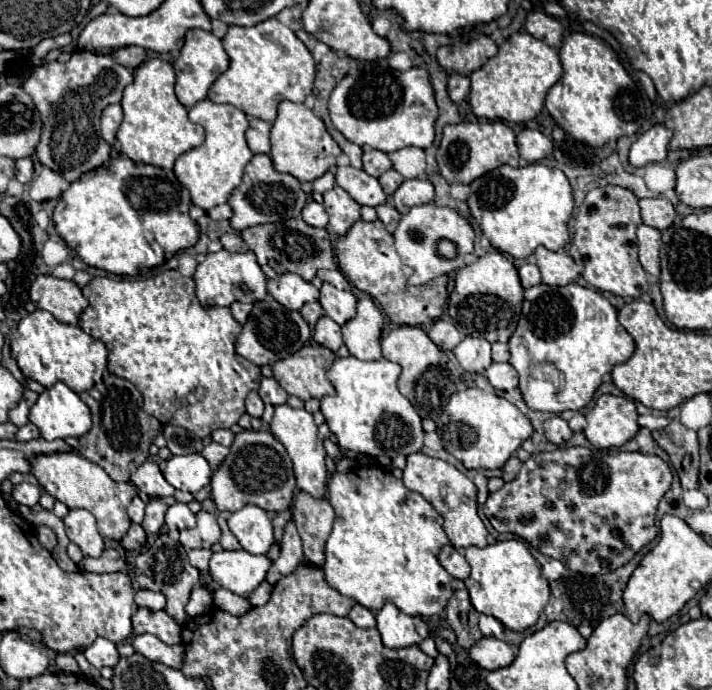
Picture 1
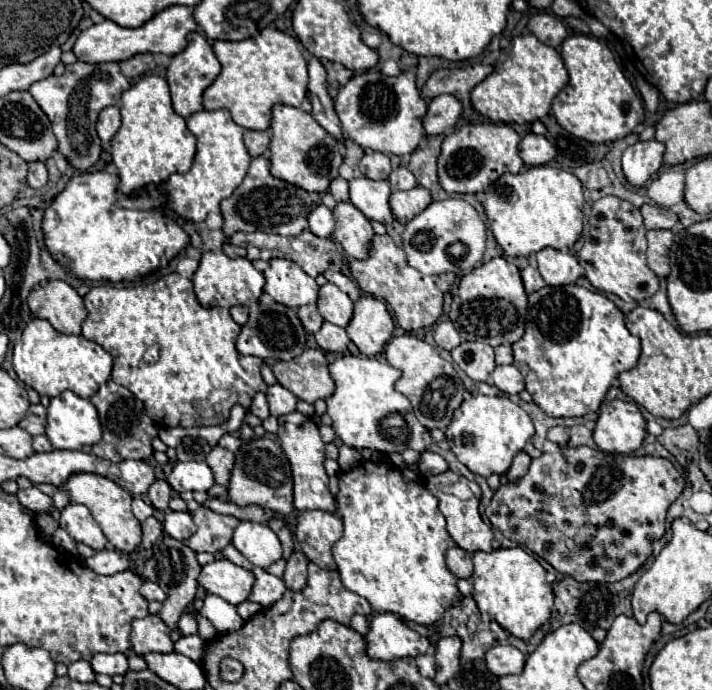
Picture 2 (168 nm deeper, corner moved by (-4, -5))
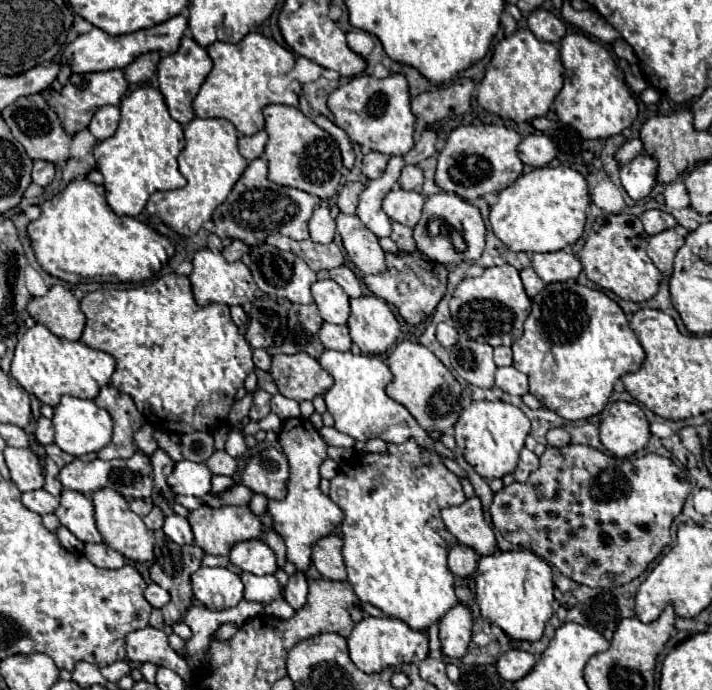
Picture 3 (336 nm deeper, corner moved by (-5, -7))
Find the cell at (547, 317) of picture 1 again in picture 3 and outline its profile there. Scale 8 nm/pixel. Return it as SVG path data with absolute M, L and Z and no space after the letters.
M576 280L548 284L532 298L532 312L524 322L524 334L520 340L512 342L512 350L514 368L530 380L530 394L536 396L548 410L554 410L566 420L586 420L600 414L608 404L614 382L628 372L636 372L646 358L622 308L604 292L582 286Z

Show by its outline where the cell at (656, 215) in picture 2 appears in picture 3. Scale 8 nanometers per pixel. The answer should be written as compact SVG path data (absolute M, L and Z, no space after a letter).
M646 210L642 216L640 216L642 224L644 224L644 230L654 236L654 234L660 234L668 228L674 228L676 226L676 220L672 214L668 212L662 212L662 210Z

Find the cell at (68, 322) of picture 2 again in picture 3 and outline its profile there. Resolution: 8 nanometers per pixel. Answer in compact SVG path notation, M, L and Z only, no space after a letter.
M52 286L46 296L28 302L28 314L64 340L80 340L86 316L78 300L64 286Z

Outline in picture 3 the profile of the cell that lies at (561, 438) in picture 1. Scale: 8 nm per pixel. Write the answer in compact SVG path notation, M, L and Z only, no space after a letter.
M552 428L548 432L548 444L550 446L556 446L556 448L562 448L570 442L570 434L564 430L564 428Z

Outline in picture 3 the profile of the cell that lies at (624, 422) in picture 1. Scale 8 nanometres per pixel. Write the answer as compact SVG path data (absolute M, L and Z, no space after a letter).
M614 402L600 422L600 440L618 458L628 458L650 440L646 414L636 402Z

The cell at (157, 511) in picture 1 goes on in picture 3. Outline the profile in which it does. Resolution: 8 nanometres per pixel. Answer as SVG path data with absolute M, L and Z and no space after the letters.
M158 448L152 456L150 456L150 462L152 462L152 468L154 468L154 484L156 484L156 490L162 492L166 490L166 478L172 474L172 468L174 468L174 460L162 450Z

